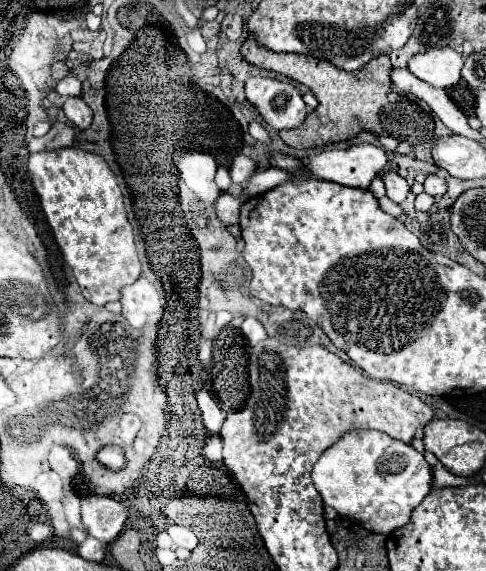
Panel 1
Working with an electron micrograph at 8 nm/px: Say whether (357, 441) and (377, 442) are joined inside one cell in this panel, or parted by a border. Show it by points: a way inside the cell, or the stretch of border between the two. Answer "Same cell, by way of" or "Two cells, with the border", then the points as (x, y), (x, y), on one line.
Same cell, by way of (366, 443), (374, 439)

